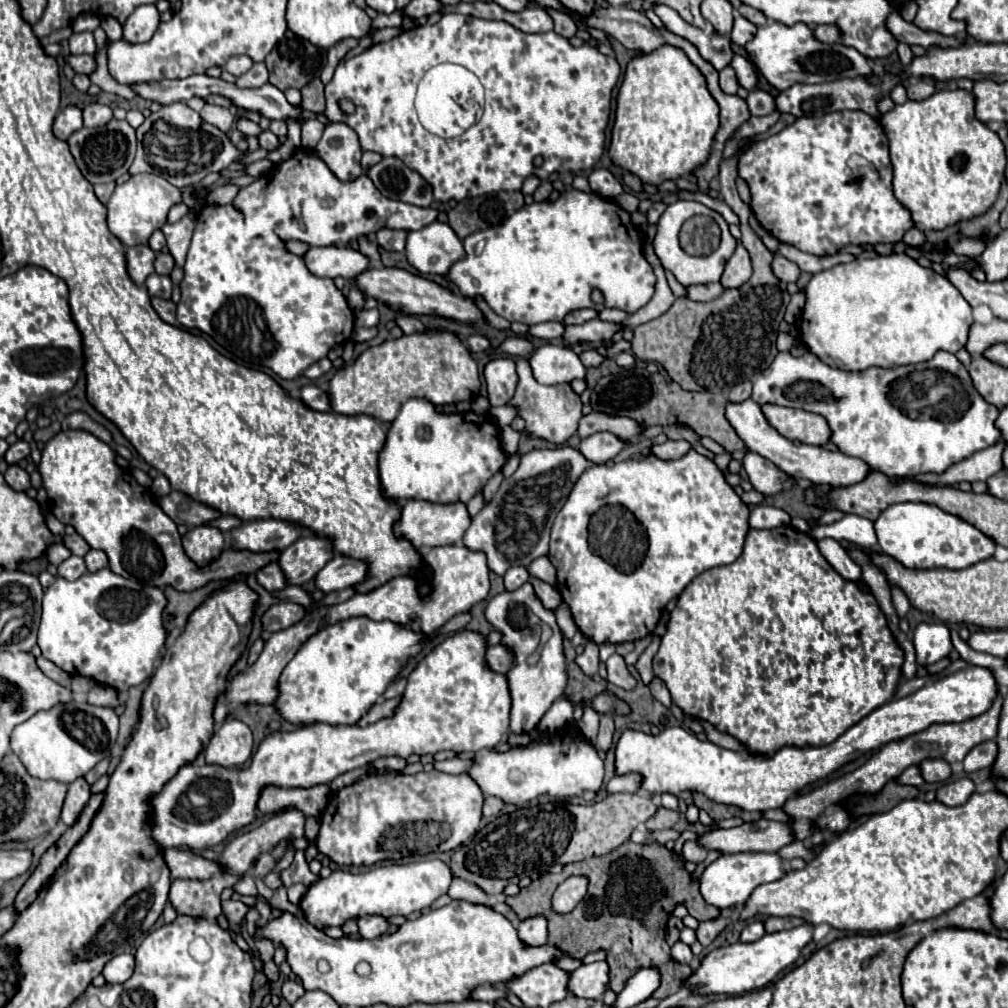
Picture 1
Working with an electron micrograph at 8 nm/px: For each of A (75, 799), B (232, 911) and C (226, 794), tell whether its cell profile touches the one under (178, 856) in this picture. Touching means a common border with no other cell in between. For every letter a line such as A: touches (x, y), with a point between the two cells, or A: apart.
A: apart
B: apart
C: touches (182, 847)

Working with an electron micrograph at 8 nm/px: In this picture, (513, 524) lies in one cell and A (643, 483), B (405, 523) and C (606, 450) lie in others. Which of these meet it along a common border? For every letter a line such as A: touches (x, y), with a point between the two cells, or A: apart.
A: touches (562, 506)
B: touches (466, 530)
C: touches (584, 456)

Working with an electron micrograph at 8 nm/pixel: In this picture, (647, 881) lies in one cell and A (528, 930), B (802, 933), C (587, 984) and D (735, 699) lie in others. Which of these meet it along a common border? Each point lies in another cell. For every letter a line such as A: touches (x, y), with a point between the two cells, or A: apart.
A: touches (546, 922)
B: touches (689, 976)
C: touches (608, 972)
D: apart

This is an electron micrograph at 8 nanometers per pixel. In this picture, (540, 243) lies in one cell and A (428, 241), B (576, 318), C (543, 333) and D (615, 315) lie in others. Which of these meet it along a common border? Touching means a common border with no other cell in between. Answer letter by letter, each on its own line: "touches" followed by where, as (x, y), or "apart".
A: touches (457, 260)
B: touches (581, 308)
C: touches (546, 321)
D: touches (615, 308)

